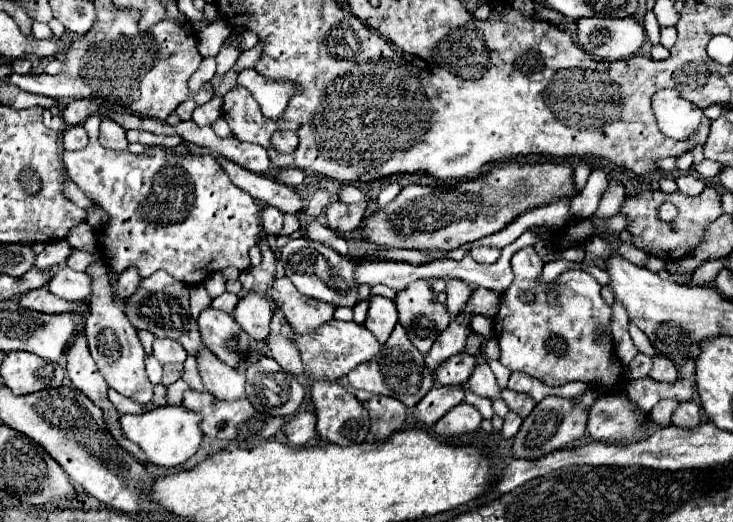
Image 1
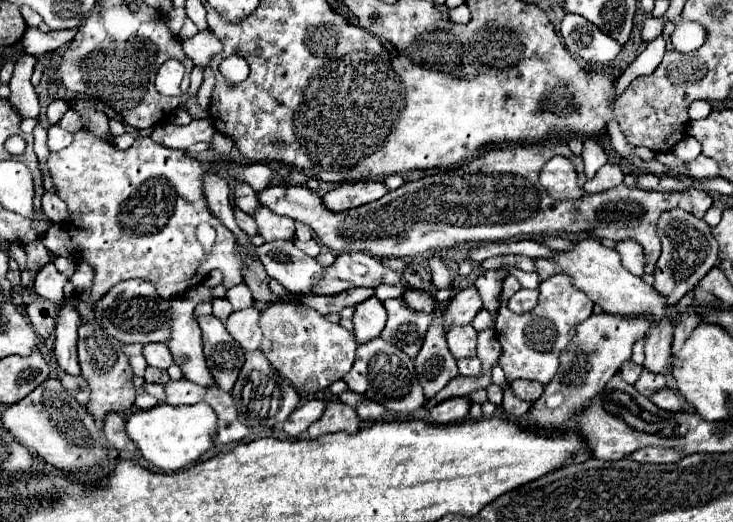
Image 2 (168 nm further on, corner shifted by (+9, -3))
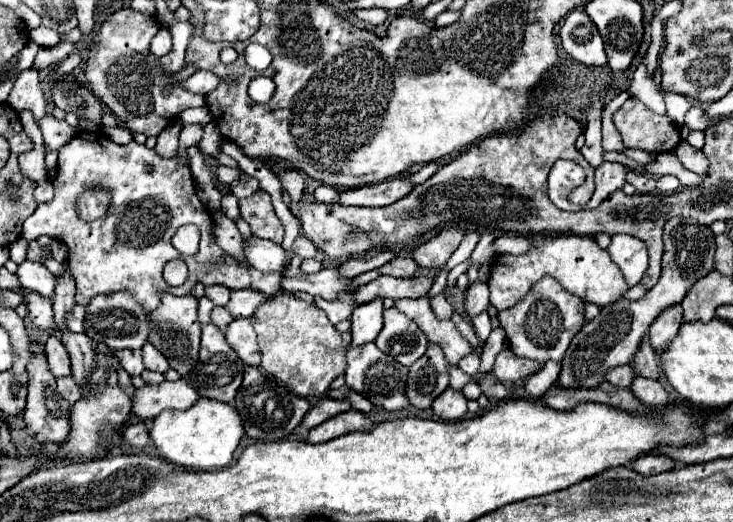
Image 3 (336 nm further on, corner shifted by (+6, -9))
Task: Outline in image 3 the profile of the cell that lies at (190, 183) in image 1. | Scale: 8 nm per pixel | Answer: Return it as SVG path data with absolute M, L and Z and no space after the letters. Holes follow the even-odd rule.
M80 131L72 137L70 143L66 143L60 149L58 175L54 181L54 199L46 205L38 205L36 211L24 221L22 237L28 241L34 241L40 235L48 235L48 237L54 237L54 239L66 243L66 247L70 251L68 263L70 263L70 269L76 279L76 303L78 305L86 307L90 303L90 299L100 293L108 295L108 293L116 293L116 291L126 291L126 293L132 293L132 297L136 297L136 301L142 303L142 307L146 311L154 311L160 303L158 291L168 291L172 295L186 295L192 289L192 285L196 283L198 269L210 271L216 267L216 261L220 261L222 249L212 241L210 229L212 229L210 213L196 195L190 169L180 165L178 157L164 159L154 149L148 149L146 145L138 145L134 141L128 145L116 145L114 141L106 139L106 135L102 131ZM88 187L104 187L104 189L112 191L112 205L108 207L106 215L92 223L84 223L76 215L76 197L80 193L84 193ZM186 223L194 223L200 229L200 251L194 257L182 257L170 243L174 231ZM176 257L182 257L186 261L190 275L180 287L172 289L164 281L162 269L168 261L172 261Z

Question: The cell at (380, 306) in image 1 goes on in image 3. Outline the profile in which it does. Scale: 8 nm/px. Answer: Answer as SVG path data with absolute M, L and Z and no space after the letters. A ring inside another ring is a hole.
M382 299L368 301L366 305L356 305L350 317L350 333L352 333L352 345L364 345L378 337L382 329Z

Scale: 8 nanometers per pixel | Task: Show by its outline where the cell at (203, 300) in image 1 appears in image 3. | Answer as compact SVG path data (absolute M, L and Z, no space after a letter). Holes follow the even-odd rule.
M200 297L198 299L198 321L200 323L210 323L210 311L212 311L212 301L208 297Z

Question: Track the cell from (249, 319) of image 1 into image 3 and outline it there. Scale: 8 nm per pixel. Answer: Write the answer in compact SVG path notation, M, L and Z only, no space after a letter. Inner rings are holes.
M236 319L226 329L226 341L234 347L236 355L250 367L260 365L260 353L256 343L256 333L252 327L252 319Z

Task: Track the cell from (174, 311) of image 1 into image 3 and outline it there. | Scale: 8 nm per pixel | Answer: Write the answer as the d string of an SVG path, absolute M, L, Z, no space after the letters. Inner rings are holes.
M130 293L98 295L90 301L90 307L86 307L84 333L92 341L104 343L110 349L142 349L142 345L148 341L148 327L148 313L142 309L142 305L136 303L136 299Z

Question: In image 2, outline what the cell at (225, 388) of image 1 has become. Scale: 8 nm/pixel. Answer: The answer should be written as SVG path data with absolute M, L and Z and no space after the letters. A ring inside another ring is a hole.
M197 285L187 289L183 295L175 295L171 299L171 341L167 343L167 347L173 353L175 363L181 367L185 379L201 385L201 387L215 387L215 377L211 375L205 355L203 355L203 345L201 345L201 329L197 327L197 319L193 317L193 309L199 303L209 303L211 301L211 287L207 285Z

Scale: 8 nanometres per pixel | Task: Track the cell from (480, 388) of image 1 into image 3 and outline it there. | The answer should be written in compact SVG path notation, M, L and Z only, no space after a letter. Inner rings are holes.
M468 353L466 357L462 357L462 361L458 363L458 367L460 367L464 373L474 375L474 373L478 371L478 367L480 367L480 357L478 357L478 353Z

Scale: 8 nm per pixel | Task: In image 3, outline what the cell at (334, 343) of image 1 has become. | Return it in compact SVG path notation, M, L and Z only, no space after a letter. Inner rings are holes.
M276 293L274 297L268 297L254 313L252 317L254 329L258 333L258 345L260 345L260 357L262 363L260 367L272 375L278 381L284 381L296 395L300 397L322 397L330 383L344 373L346 369L346 349L342 347L340 333L336 327L328 321L326 313L322 313L314 303L306 303L292 293Z

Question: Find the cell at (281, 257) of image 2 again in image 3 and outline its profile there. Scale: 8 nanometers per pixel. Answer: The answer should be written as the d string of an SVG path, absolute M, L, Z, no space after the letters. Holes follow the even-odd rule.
M254 235L248 237L246 243L246 259L250 267L256 267L260 271L288 269L290 263L286 263L286 251L280 245Z

